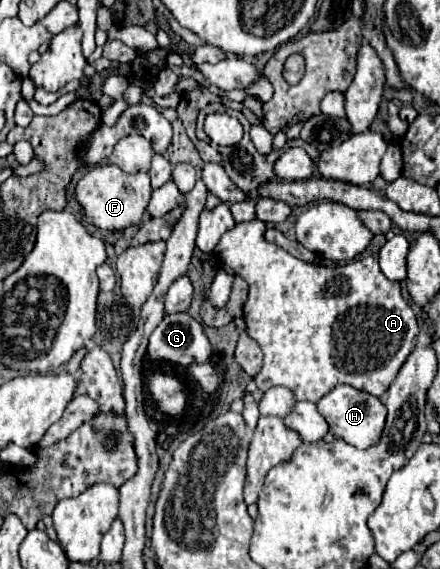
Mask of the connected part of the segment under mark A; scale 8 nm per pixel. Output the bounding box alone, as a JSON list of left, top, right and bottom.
[215,220,419,402]

